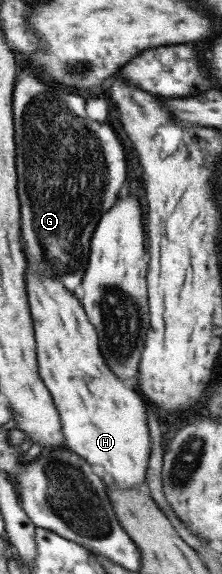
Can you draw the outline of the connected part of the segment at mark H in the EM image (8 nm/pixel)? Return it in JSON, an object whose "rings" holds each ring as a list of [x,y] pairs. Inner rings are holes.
{"rings":[[[28,262],[27,291],[31,313],[35,319],[39,372],[51,390],[63,420],[63,431],[67,438],[66,448],[85,458],[105,479],[114,480],[125,489],[143,487],[146,485],[144,478],[148,472],[148,460],[152,452],[147,401],[134,382],[122,379],[108,367],[107,359],[101,350],[97,328],[87,315],[79,295],[68,290],[62,279],[54,275],[37,273]]]}

